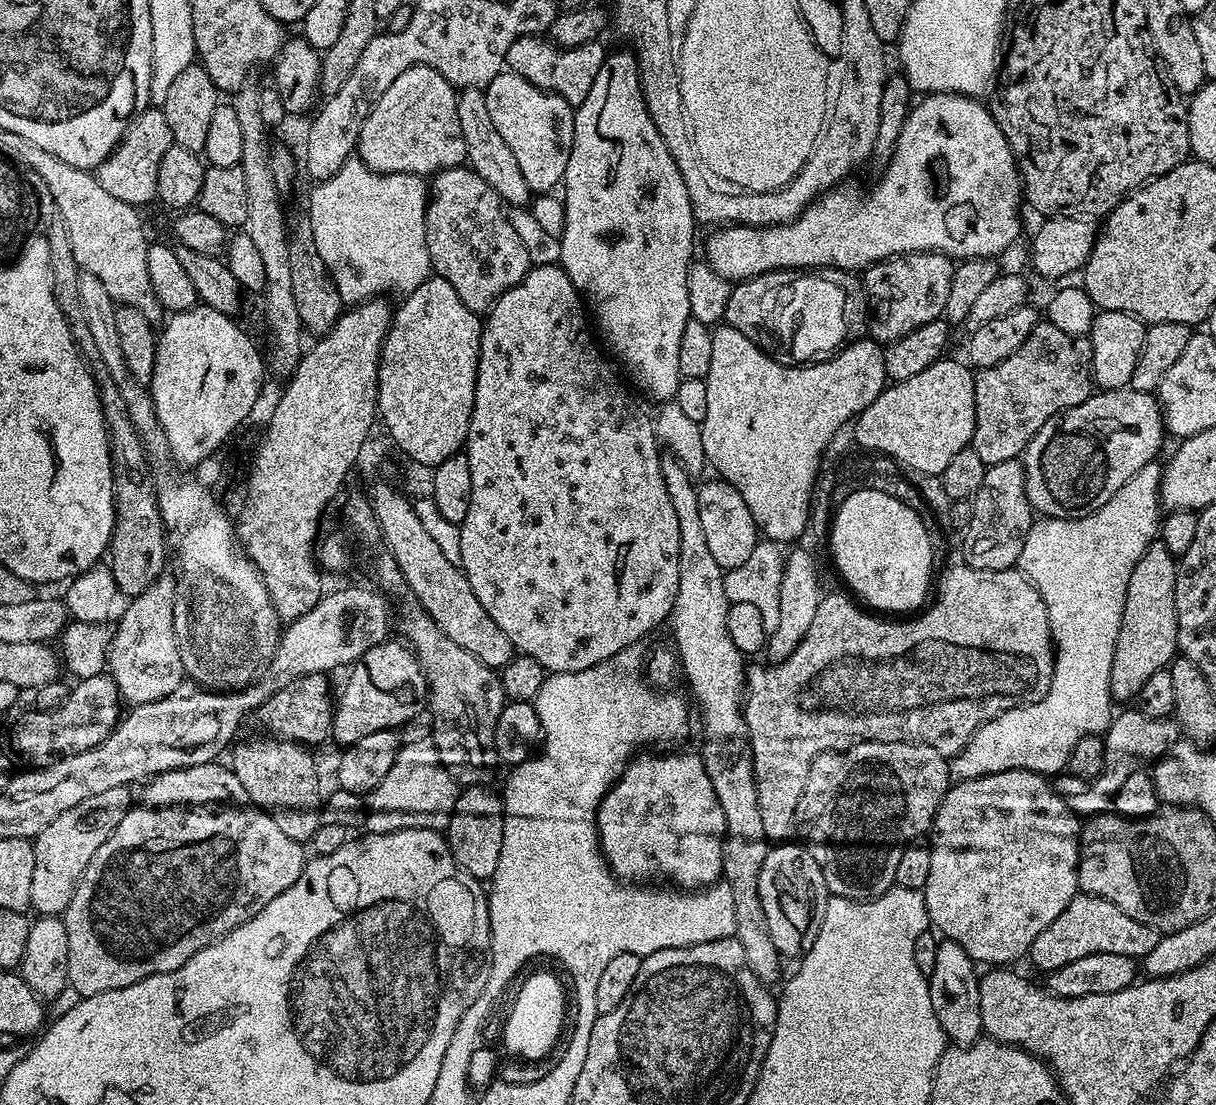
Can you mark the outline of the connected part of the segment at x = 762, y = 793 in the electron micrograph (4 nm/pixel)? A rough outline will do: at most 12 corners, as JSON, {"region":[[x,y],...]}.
{"region":[[957,562],[929,612],[825,595],[747,669],[769,842],[810,766],[877,740],[957,756],[1048,693],[1046,606]]}

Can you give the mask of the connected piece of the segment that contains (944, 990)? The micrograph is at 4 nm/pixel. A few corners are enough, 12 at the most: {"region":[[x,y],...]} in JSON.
{"region":[[943,939],[929,976],[945,1037],[967,1046],[983,1035],[978,968]]}

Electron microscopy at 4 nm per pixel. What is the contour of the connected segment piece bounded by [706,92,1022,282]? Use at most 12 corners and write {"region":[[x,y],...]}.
{"region":[[979,99],[912,104],[872,192],[729,224],[706,262],[863,270],[910,252],[996,258],[1022,173]]}

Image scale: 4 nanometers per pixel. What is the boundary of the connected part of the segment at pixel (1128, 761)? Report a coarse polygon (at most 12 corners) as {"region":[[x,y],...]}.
{"region":[[1115,713],[1098,779],[1054,787],[1081,818],[1113,811],[1130,774],[1155,765],[1182,729],[1174,718]]}

